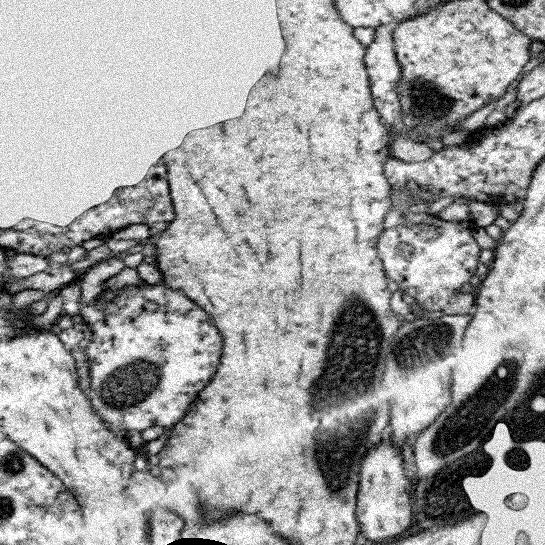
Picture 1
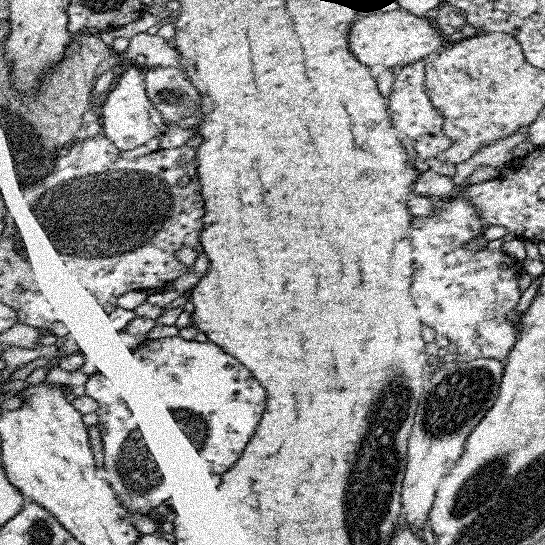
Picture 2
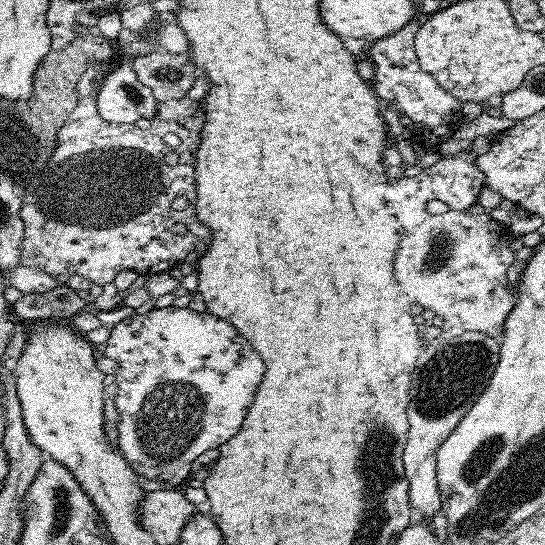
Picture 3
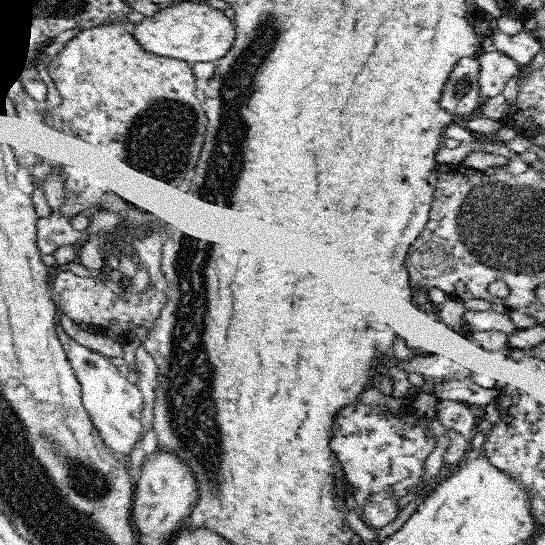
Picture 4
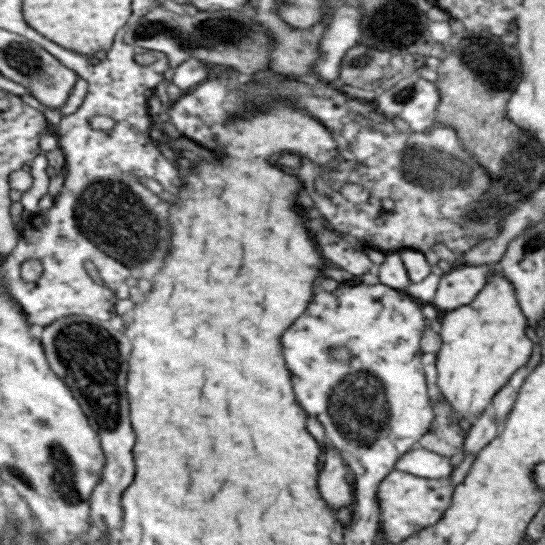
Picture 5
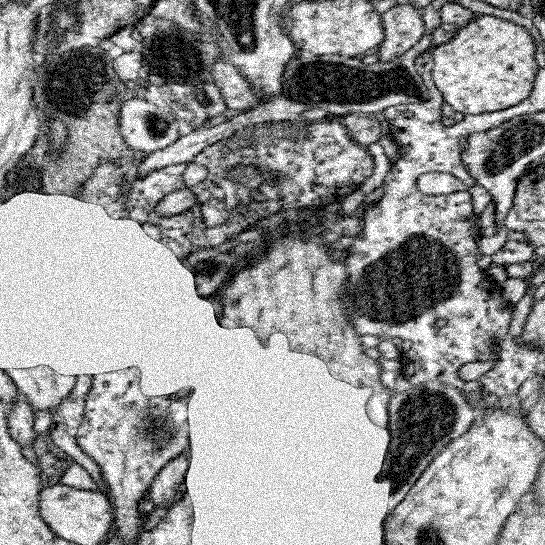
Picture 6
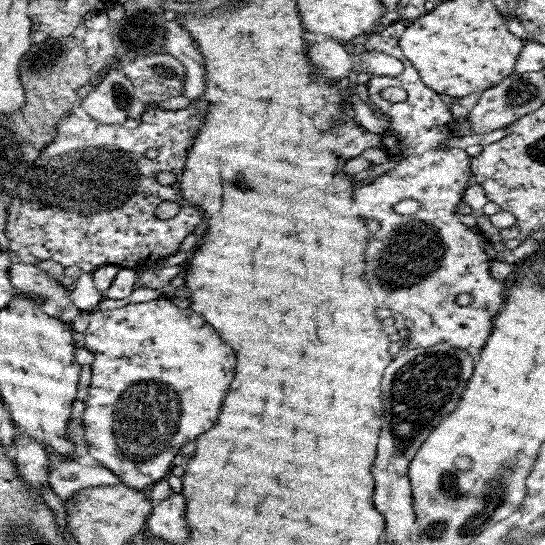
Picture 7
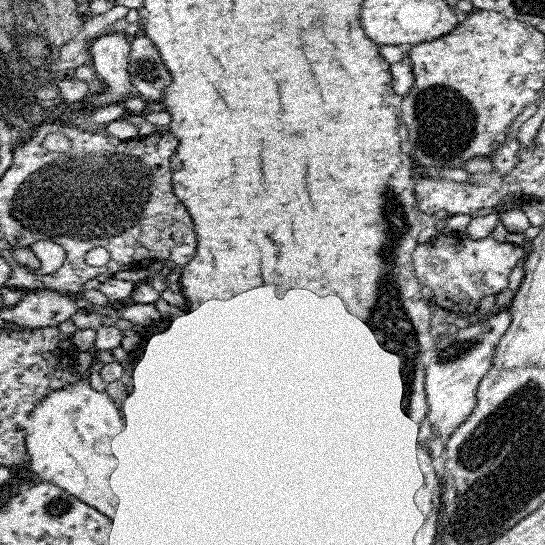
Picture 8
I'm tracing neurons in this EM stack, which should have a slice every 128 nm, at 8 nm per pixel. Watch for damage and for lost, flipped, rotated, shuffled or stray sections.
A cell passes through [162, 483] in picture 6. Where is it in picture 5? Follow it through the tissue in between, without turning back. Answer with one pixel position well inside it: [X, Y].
[334, 490]

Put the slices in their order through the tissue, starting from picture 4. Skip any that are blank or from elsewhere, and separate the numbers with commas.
4, 8, 1, 2, 3, 7, 5, 6

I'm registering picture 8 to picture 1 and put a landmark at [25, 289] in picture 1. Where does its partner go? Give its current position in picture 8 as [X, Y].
[58, 328]

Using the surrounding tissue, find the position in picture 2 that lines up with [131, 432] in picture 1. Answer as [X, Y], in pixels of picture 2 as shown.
[149, 503]

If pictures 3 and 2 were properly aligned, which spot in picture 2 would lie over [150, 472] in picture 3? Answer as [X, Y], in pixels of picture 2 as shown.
[127, 510]

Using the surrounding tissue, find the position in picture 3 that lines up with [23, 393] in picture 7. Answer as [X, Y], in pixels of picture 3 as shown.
[47, 401]

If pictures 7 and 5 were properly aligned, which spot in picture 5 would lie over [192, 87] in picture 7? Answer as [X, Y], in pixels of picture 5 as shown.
[342, 71]

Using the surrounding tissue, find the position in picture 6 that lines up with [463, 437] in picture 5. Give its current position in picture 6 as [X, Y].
[43, 448]

